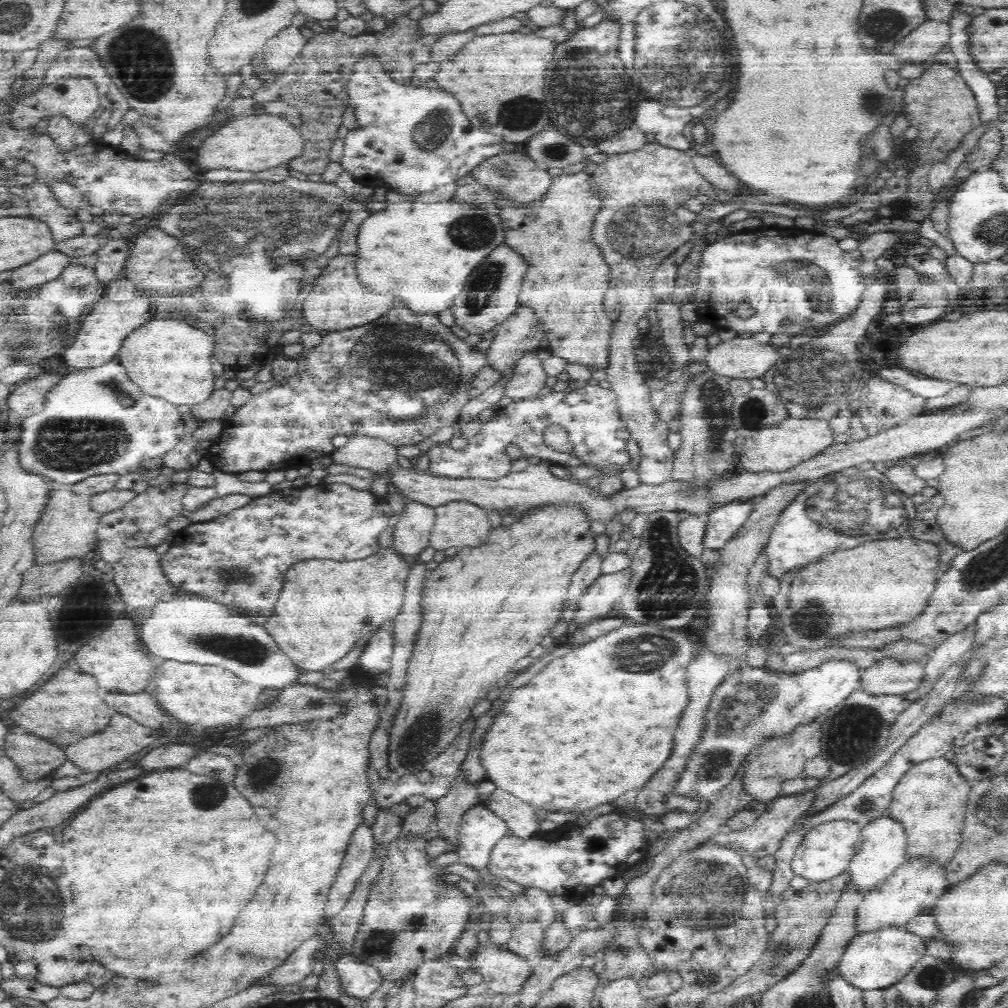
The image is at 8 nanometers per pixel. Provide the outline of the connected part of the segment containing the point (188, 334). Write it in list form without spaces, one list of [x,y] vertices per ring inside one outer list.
[[[156,314],[152,320],[128,332],[118,354],[119,360],[144,394],[168,399],[175,405],[191,405],[208,398],[214,390],[215,377],[210,360],[216,344],[212,342],[214,338],[206,334],[208,330],[198,330],[192,324]]]

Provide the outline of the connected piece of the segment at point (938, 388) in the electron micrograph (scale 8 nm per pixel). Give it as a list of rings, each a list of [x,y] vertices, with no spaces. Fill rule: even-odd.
[[[890,367],[888,372],[890,374],[888,374],[886,381],[924,399],[946,394],[953,387],[952,382],[940,382],[940,380],[932,380],[926,376],[916,376],[912,372],[900,370],[900,368]]]

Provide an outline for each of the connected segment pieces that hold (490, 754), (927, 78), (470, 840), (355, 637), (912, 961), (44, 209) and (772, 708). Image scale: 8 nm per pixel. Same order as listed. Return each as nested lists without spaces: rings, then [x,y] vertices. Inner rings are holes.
[[[626,622],[586,644],[570,648],[570,652],[560,658],[553,657],[554,660],[530,678],[526,686],[514,690],[484,740],[481,758],[486,777],[524,802],[542,806],[548,811],[564,810],[564,813],[576,813],[582,808],[606,804],[612,798],[648,782],[648,778],[664,766],[676,746],[674,732],[678,720],[692,700],[688,692],[688,666],[699,655],[696,642],[680,636],[682,646],[678,656],[674,656],[674,662],[664,668],[654,672],[630,672],[626,668],[618,668],[614,664],[616,644],[626,642],[630,636],[638,636],[640,632],[658,632],[664,636],[674,630],[656,624],[642,626]]]
[[[935,61],[918,78],[909,80],[903,89],[901,113],[909,121],[909,126],[918,130],[918,134],[908,146],[909,161],[901,173],[908,175],[922,166],[944,162],[967,134],[983,124],[975,94],[953,65]]]
[[[482,801],[464,812],[460,846],[456,850],[460,862],[480,870],[489,864],[492,847],[507,836],[507,823]]]
[[[394,546],[380,547],[376,554],[368,558],[348,562],[338,562],[332,558],[312,558],[296,562],[286,572],[286,582],[280,600],[276,604],[276,612],[272,620],[266,622],[264,628],[295,665],[306,671],[320,671],[338,660],[340,656],[344,656],[360,638],[368,638],[372,630],[376,630],[382,622],[394,618],[400,612],[404,580],[410,565],[411,560],[398,553]]]
[[[886,925],[878,930],[858,932],[846,946],[837,970],[842,977],[861,989],[883,989],[898,982],[921,960],[927,940],[906,926]]]
[[[43,184],[26,188],[26,197],[31,217],[48,226],[54,244],[84,235],[84,224],[77,220],[76,212],[62,208]]]
[[[858,657],[831,658],[798,676],[768,675],[763,667],[750,668],[748,666],[742,675],[737,675],[732,679],[726,678],[711,703],[711,710],[707,715],[709,730],[704,734],[705,740],[691,759],[688,768],[684,770],[684,774],[680,776],[678,791],[688,793],[692,797],[706,797],[709,800],[722,794],[742,762],[752,761],[762,740],[772,736],[772,733],[782,736],[782,733],[787,733],[800,722],[822,719],[832,708],[839,706],[856,690],[859,690],[862,680],[863,668],[858,665]]]

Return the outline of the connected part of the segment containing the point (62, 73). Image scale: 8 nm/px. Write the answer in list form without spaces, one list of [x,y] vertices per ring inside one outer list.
[[[88,47],[62,50],[47,70],[43,86],[62,77],[84,77],[94,83],[97,93],[111,104],[108,130],[114,128],[128,111],[124,97],[102,68],[97,56]]]

